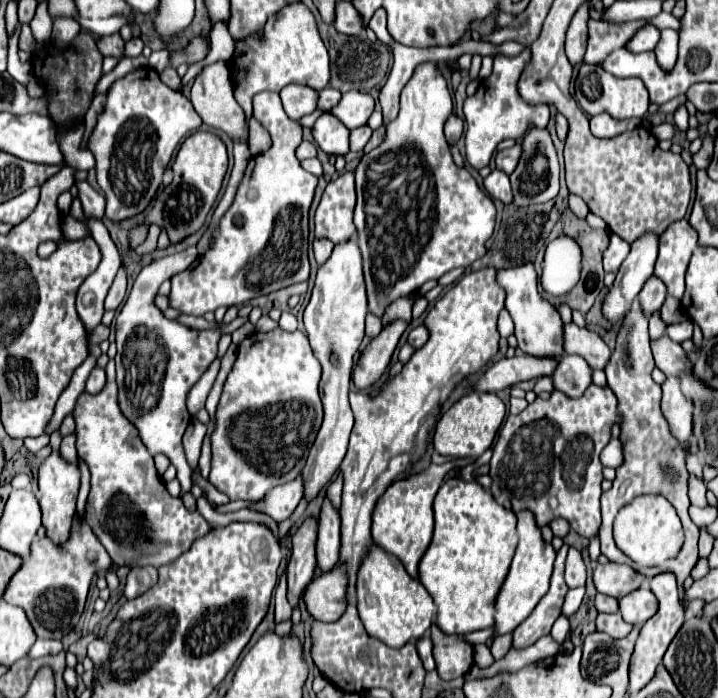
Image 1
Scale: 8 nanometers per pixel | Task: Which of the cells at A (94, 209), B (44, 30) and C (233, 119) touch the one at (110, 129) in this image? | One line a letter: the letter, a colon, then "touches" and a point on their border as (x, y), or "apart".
A: touches (105, 199)
B: apart
C: touches (197, 113)

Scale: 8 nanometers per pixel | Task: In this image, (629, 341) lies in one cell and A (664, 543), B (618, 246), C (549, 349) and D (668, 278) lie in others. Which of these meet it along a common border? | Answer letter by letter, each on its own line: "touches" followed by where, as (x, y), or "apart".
A: touches (677, 515)
B: apart
C: apart
D: apart

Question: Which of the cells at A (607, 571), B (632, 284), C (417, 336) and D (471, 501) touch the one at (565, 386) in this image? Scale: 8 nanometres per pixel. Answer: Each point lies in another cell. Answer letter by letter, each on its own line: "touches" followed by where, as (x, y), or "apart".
A: apart
B: apart
C: apart
D: apart

